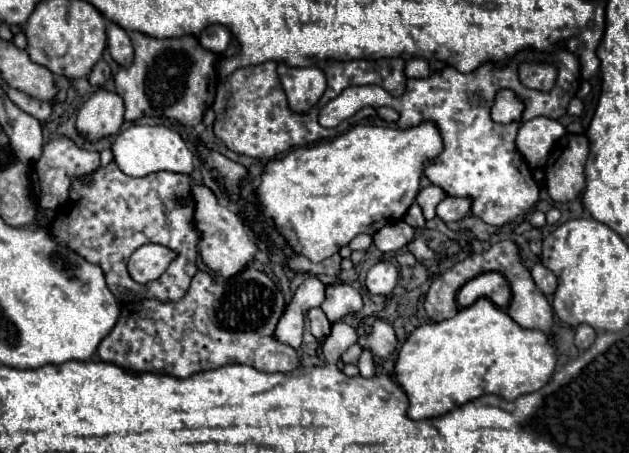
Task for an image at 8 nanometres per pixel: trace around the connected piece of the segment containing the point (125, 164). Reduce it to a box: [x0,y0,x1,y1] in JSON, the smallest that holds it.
[111,124,193,176]

